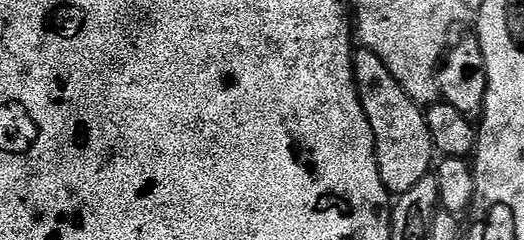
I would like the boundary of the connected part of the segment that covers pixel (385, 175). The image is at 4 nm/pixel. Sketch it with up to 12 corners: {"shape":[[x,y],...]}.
{"shape":[[355,49],[384,188],[416,188],[436,162],[423,107],[384,60]]}

